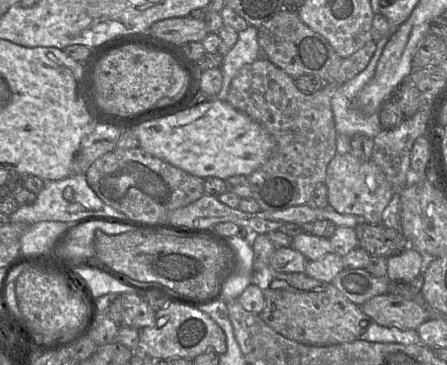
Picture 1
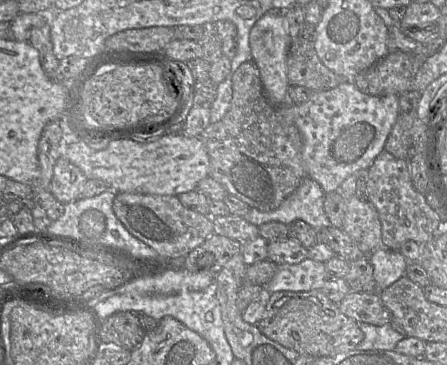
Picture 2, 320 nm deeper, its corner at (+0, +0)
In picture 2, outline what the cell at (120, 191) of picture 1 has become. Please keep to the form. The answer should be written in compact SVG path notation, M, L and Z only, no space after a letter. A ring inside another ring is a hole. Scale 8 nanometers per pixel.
M117 192L113 211L129 233L182 269L185 256L213 232L212 218L185 207L177 196Z

